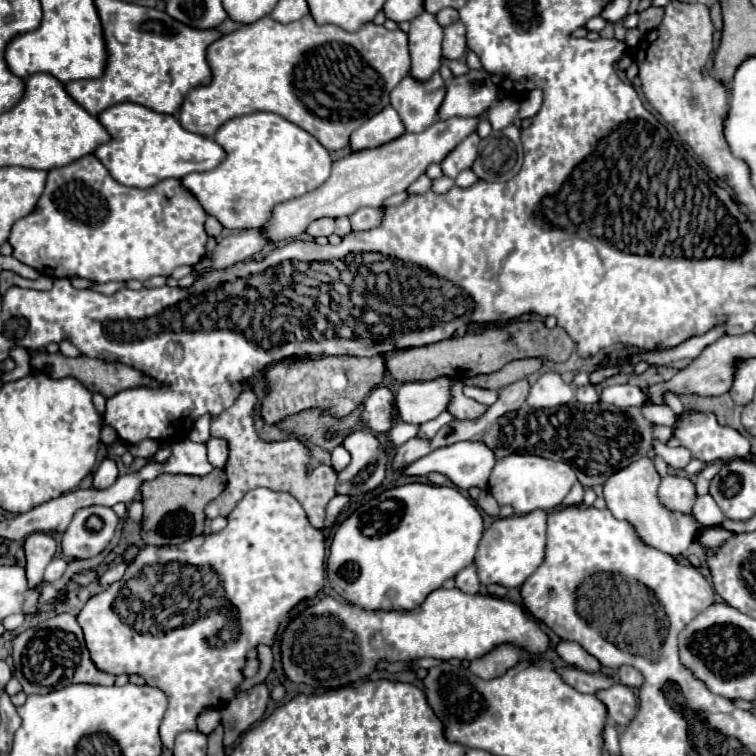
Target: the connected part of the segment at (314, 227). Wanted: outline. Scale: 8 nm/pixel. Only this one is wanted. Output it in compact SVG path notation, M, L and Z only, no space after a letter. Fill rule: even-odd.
M318 218L316 222L312 222L306 230L312 238L316 236L330 236L334 232L334 218Z

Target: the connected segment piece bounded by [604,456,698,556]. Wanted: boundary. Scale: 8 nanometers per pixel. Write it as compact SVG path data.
M644 456L636 462L632 462L630 466L626 466L624 470L618 470L616 474L612 474L612 478L608 478L608 482L604 482L604 500L608 510L618 518L618 520L626 520L630 522L638 536L652 548L666 552L670 556L678 556L684 554L686 548L690 546L690 542L694 540L694 532L698 530L698 522L694 518L692 512L688 514L680 514L680 512L672 512L668 510L658 498L656 498L656 490L660 486L660 474L654 468L652 458Z

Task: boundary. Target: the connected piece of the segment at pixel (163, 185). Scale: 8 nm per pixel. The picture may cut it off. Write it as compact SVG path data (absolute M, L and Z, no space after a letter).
M88 154L76 162L48 170L46 188L28 216L20 218L10 232L12 256L50 278L88 278L104 284L110 280L148 280L152 276L170 276L178 266L194 266L204 258L206 212L198 200L186 192L176 178L166 178L152 188L130 188L116 182L104 164Z

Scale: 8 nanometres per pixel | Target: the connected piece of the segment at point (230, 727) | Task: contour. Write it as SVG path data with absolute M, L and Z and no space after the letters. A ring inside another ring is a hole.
M262 682L250 690L242 690L226 704L226 708L222 708L224 746L232 746L252 724L262 720L268 700L270 692Z

